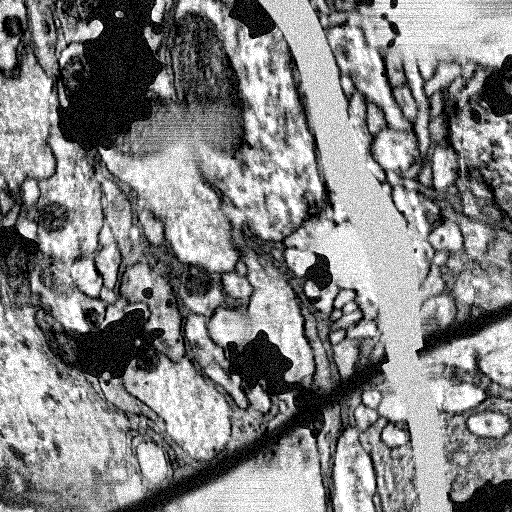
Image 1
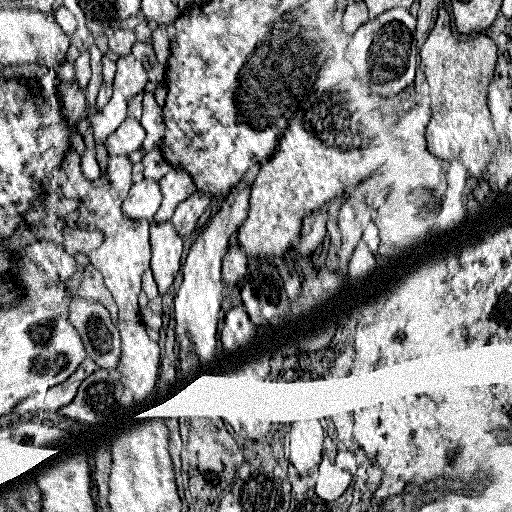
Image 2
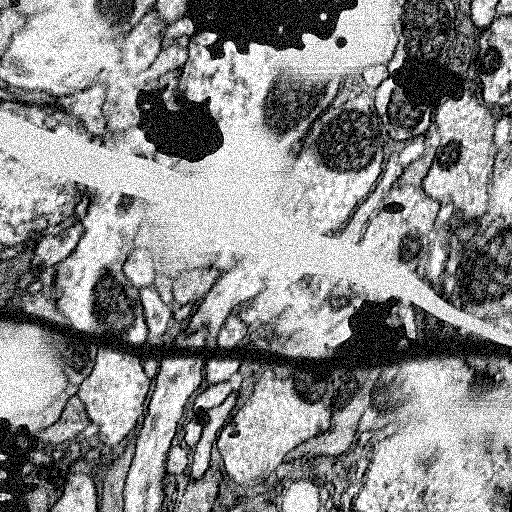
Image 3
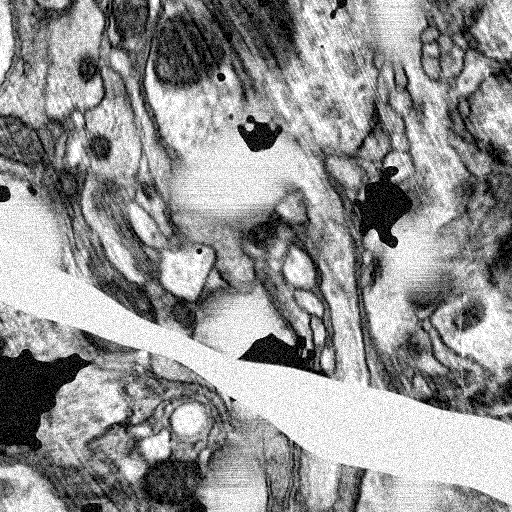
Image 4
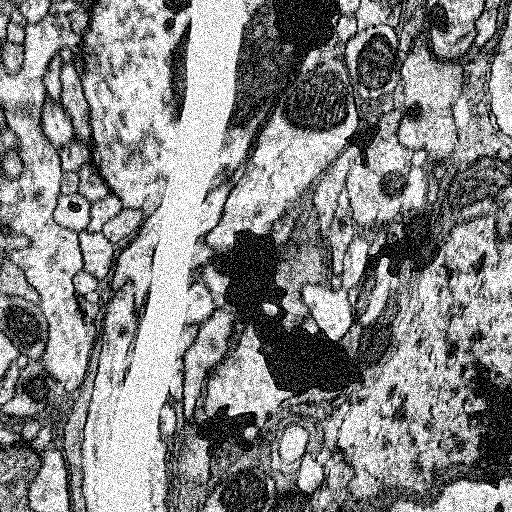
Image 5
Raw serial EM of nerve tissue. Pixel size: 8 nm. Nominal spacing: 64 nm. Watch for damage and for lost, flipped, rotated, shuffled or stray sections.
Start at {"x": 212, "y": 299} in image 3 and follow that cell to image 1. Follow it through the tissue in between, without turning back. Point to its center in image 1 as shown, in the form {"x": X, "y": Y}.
{"x": 275, "y": 323}

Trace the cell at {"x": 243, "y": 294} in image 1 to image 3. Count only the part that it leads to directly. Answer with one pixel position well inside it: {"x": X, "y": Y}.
{"x": 232, "y": 332}

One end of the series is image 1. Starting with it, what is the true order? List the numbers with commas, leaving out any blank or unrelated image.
1, 2, 5, 4, 3

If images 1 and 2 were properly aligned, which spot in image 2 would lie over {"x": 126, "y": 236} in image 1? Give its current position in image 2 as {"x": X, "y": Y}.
{"x": 346, "y": 239}

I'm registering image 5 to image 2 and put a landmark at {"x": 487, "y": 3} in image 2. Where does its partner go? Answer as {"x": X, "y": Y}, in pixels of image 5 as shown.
{"x": 460, "y": 34}

